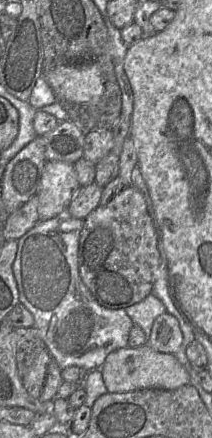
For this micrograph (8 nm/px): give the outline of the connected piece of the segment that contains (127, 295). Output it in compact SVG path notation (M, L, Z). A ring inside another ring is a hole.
M134 185L126 186L108 204L99 205L84 219L78 265L83 283L98 303L108 309L125 309L151 294L160 253L145 197Z

